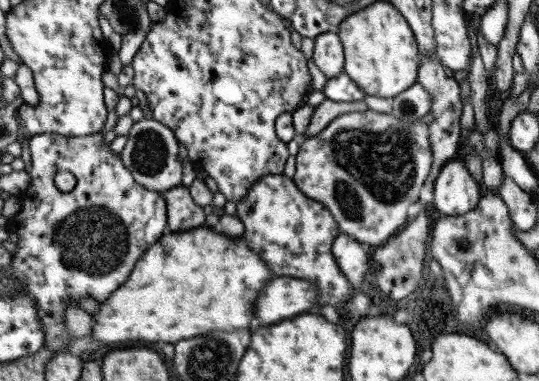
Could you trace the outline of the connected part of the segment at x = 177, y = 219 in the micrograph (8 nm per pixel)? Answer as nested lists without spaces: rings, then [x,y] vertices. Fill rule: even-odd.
[[[179,184],[161,196],[166,203],[167,231],[182,232],[204,223],[204,210],[192,200],[187,187]]]

